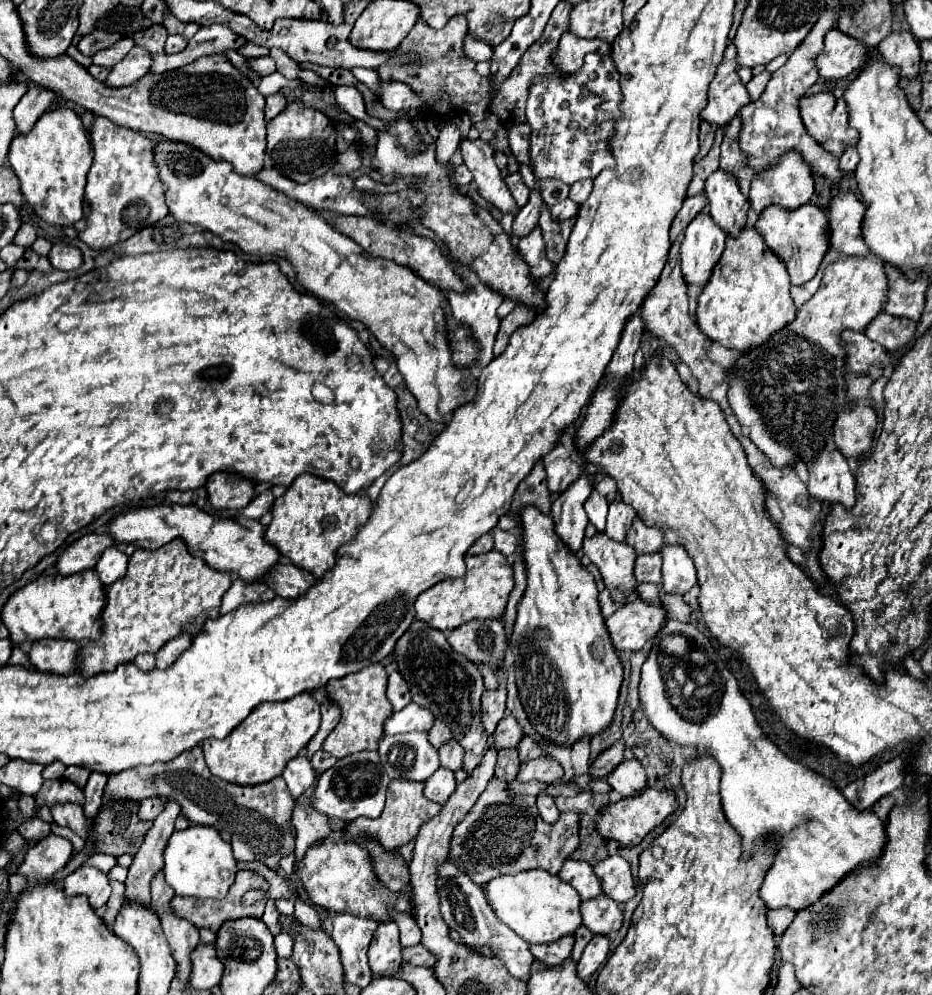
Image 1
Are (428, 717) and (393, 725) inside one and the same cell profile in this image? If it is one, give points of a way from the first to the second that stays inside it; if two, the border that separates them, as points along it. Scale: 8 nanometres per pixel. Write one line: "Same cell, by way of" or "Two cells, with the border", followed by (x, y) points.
Same cell, by way of (414, 714)

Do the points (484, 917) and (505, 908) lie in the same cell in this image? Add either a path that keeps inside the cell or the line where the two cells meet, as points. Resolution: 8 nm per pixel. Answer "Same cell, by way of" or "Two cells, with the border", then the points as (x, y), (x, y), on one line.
Two cells, with the border (484, 892), (491, 909), (497, 914), (497, 917), (509, 929), (512, 929), (519, 935), (521, 939), (530, 944)

